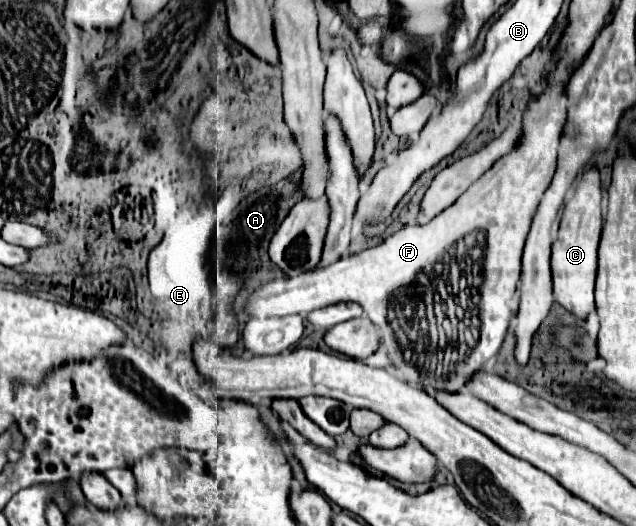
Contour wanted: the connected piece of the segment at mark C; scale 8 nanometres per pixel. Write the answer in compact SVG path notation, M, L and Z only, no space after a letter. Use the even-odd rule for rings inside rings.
M596 168L578 176L574 184L574 194L564 202L558 238L552 244L552 280L554 280L554 300L564 306L570 314L586 320L594 312L594 278L598 260L598 240L602 230L600 216L600 174Z

